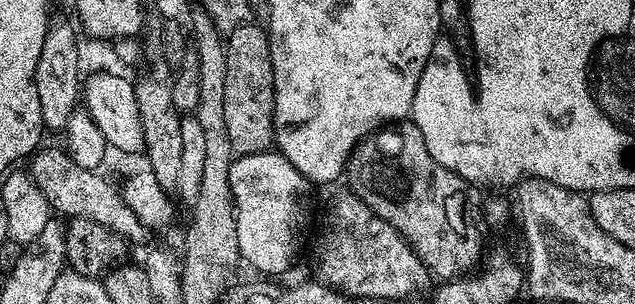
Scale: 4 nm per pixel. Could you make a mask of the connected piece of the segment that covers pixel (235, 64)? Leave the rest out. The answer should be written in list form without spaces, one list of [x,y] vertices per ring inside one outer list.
[[[255,24],[236,28],[225,39],[226,83],[224,84],[224,122],[228,124],[228,138],[235,155],[264,153],[275,145],[274,140],[274,73],[272,72],[272,52],[270,36],[265,29]]]

